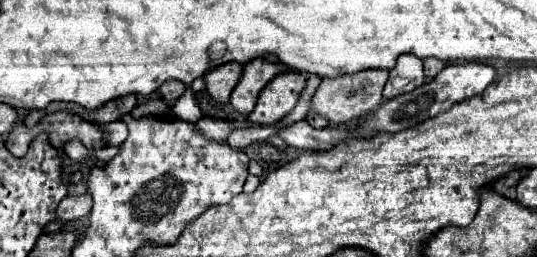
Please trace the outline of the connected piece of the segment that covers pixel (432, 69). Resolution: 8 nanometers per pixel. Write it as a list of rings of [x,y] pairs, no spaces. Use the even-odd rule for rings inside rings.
[[[428,58],[428,60],[424,60],[424,72],[426,72],[428,80],[432,80],[442,68],[444,68],[444,62],[442,62],[442,60],[436,60],[436,58]]]

